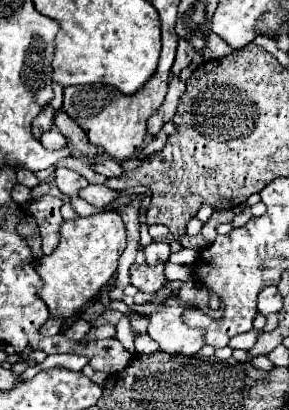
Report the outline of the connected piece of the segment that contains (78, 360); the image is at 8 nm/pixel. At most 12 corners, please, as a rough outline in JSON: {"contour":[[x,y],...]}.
{"contour":[[48,355],[42,363],[46,369],[66,367],[78,371],[88,365],[88,357],[74,355]]}

